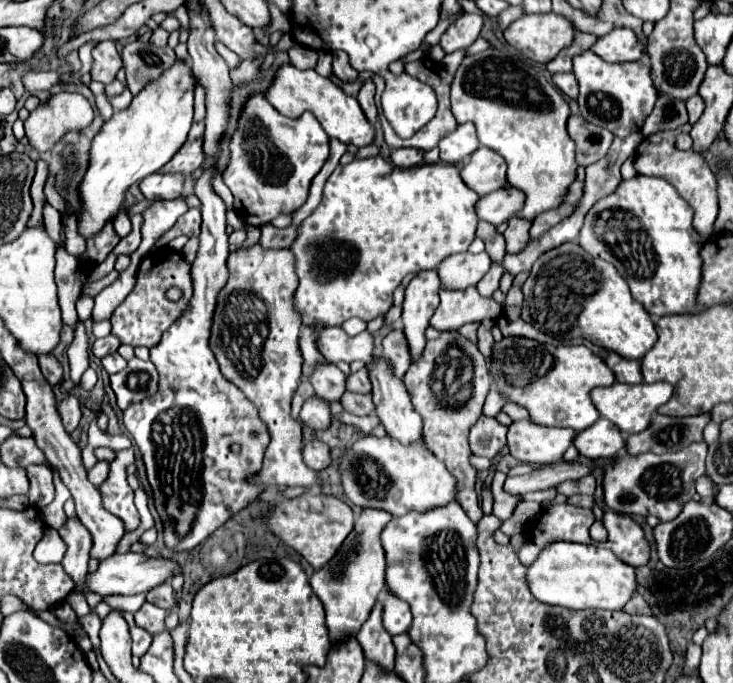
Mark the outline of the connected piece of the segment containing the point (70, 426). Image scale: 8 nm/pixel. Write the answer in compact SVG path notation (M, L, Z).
M66 397L62 403L58 403L58 411L62 415L62 423L68 431L74 431L76 425L80 423L80 403L76 397Z

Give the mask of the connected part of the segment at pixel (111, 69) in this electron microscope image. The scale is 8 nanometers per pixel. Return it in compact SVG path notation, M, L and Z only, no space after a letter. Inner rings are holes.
M102 41L92 49L94 55L94 67L92 67L92 79L102 81L104 85L112 83L116 79L118 69L122 67L120 53L116 51L116 43L112 41Z

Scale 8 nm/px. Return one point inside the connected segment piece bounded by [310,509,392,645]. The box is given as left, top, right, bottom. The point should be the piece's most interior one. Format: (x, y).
(349, 584)

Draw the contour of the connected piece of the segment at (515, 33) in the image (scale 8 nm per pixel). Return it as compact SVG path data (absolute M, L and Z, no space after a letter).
M556 13L524 15L504 31L504 39L524 57L548 63L572 43L574 29L568 19Z

